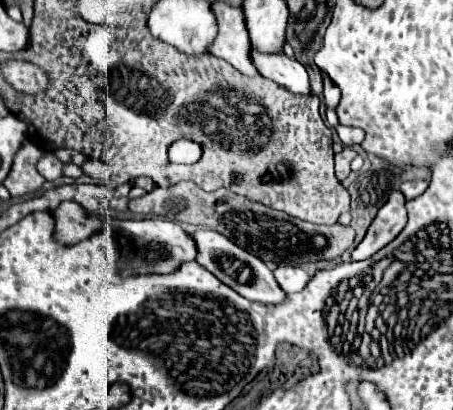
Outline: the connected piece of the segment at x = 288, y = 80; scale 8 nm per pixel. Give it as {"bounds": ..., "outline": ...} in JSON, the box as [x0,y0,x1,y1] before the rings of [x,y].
{"bounds":[251,47,311,93],"outline":[[[251,47],[251,63],[255,63],[259,75],[273,79],[291,93],[311,93],[307,71],[297,59],[289,59],[285,53],[259,53],[259,49]]]}

